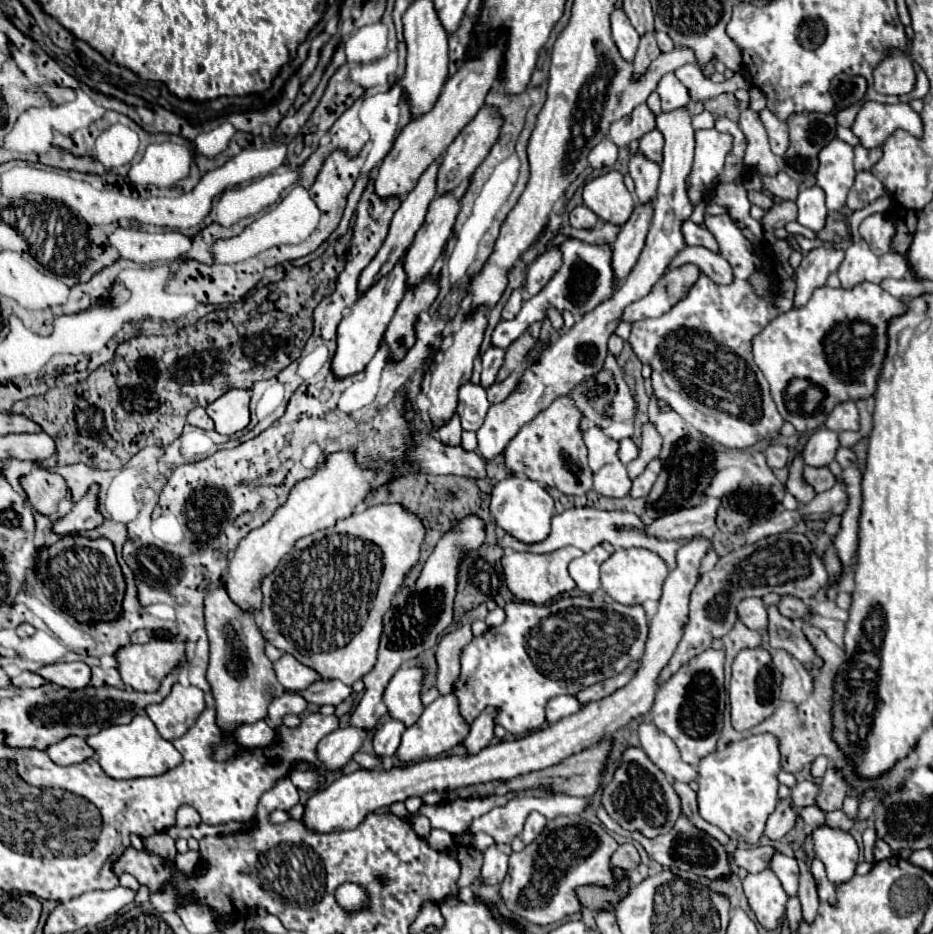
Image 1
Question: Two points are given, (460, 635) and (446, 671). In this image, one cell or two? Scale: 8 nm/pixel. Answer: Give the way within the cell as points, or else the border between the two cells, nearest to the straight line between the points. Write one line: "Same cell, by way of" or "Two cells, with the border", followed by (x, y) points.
Same cell, by way of (446, 653)

